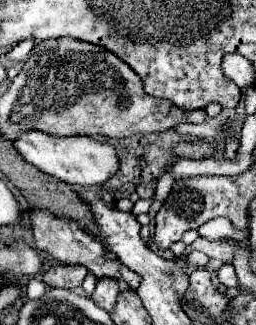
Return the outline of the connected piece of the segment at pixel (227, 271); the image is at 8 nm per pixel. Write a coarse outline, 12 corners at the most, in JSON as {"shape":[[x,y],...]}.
{"shape":[[223,263],[217,277],[225,287],[239,285],[233,263]]}

